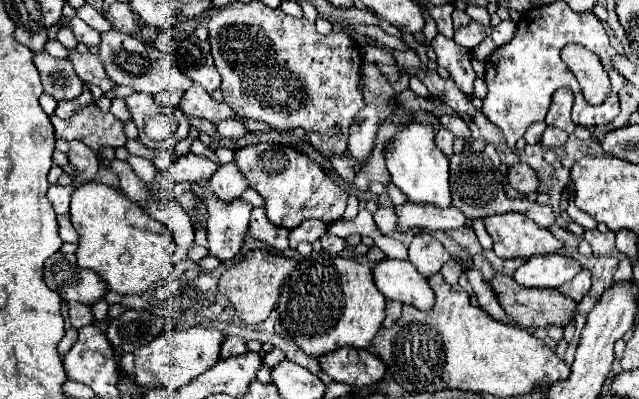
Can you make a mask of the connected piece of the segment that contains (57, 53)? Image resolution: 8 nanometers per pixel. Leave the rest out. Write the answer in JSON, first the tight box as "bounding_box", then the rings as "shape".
{"bounding_box":[45,38,67,59],"shape":[[[55,38],[55,40],[49,40],[49,42],[47,42],[47,46],[45,46],[45,50],[55,58],[62,59],[67,56],[67,48],[65,48],[57,38]]]}

